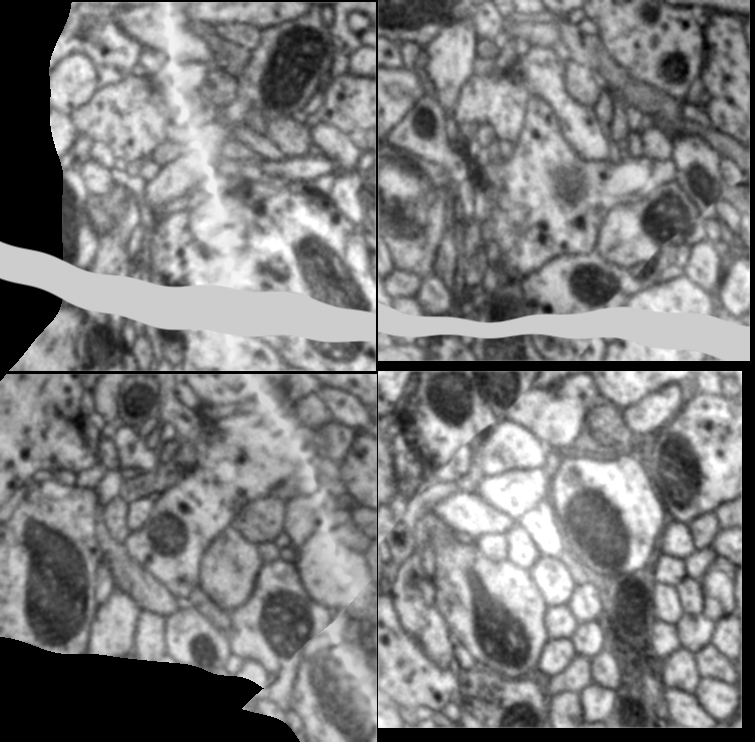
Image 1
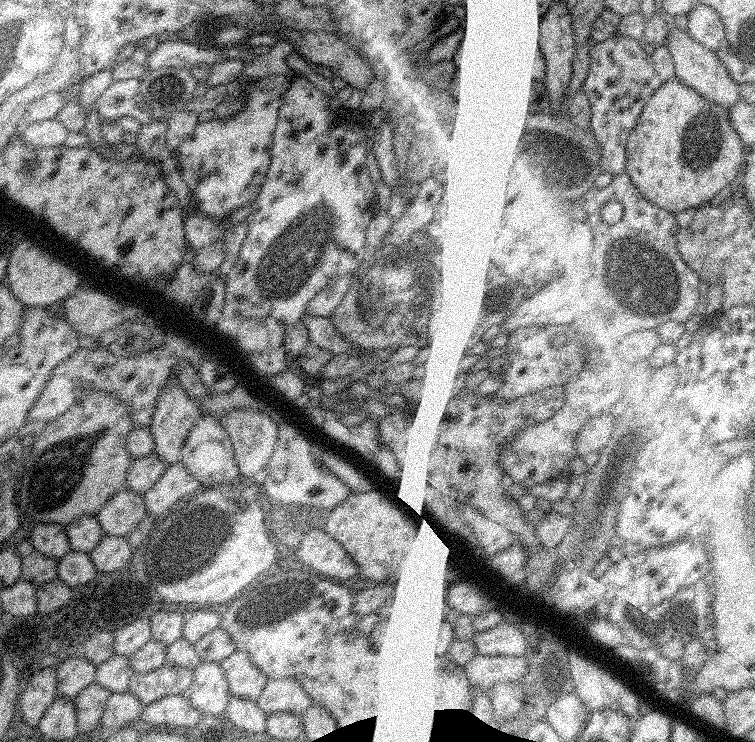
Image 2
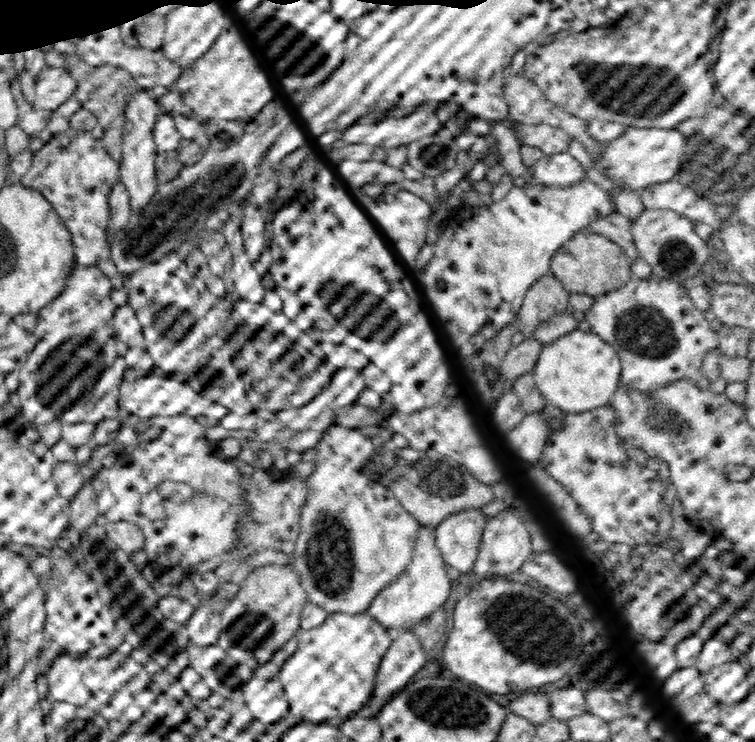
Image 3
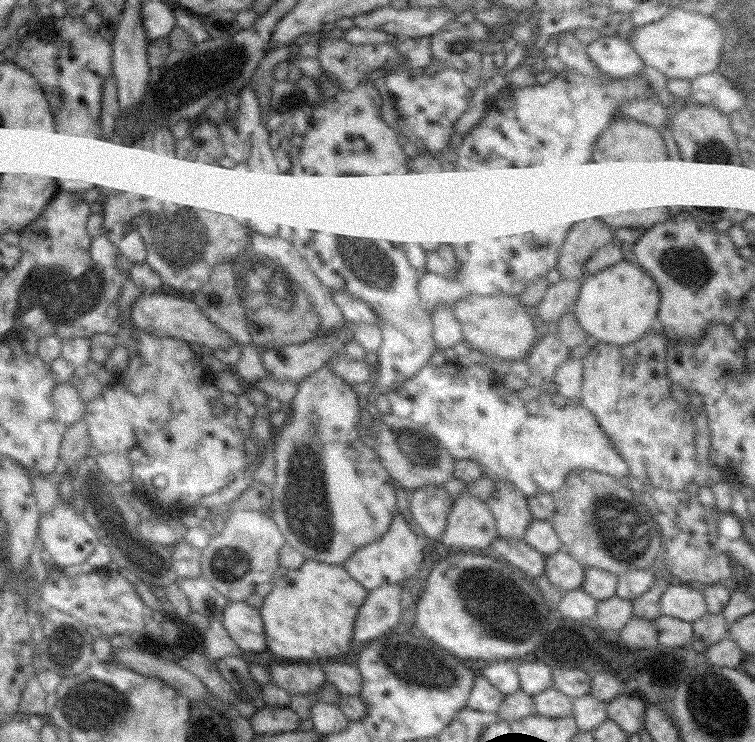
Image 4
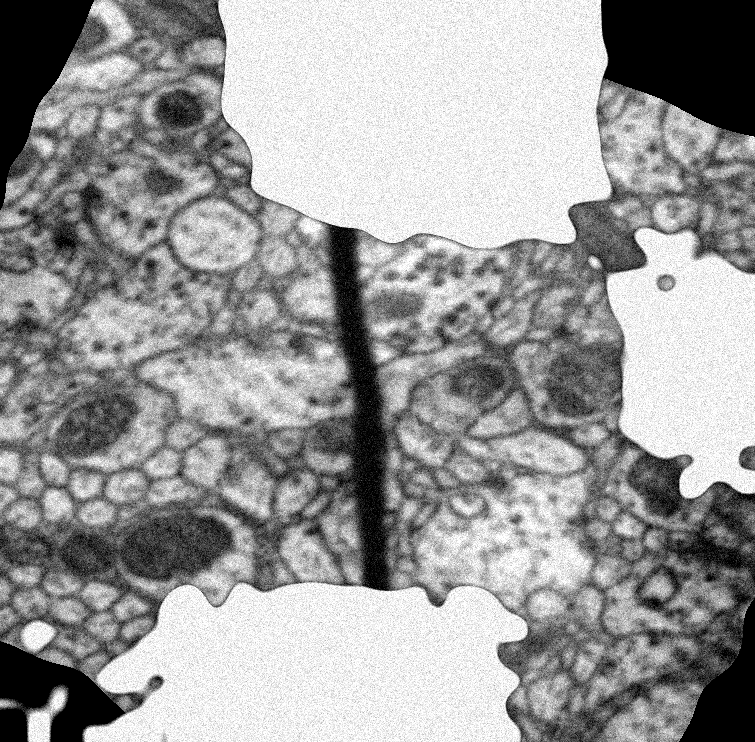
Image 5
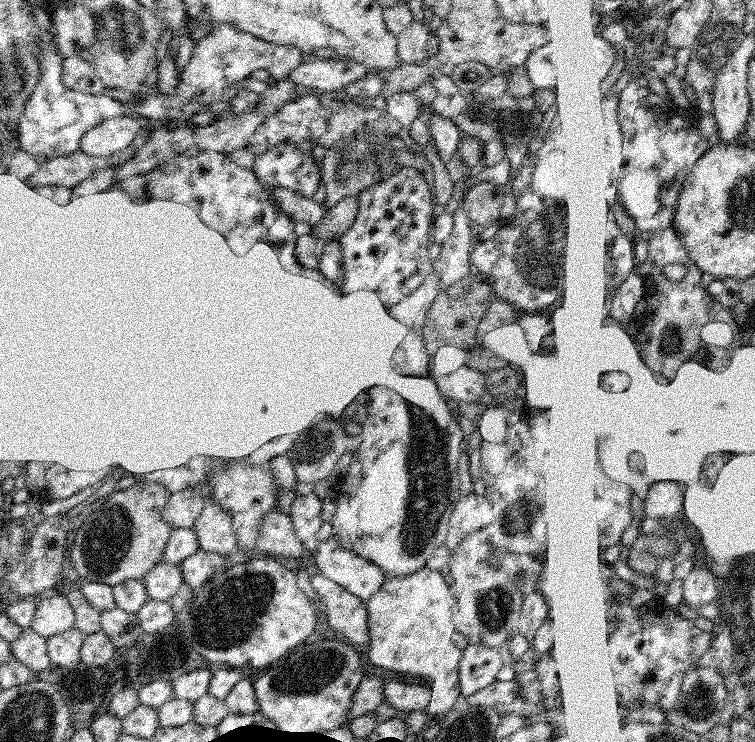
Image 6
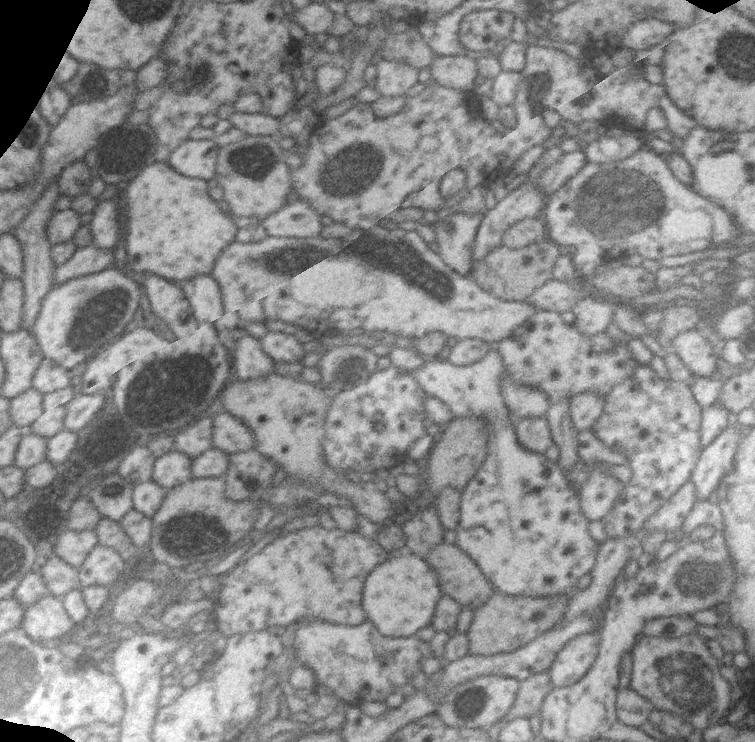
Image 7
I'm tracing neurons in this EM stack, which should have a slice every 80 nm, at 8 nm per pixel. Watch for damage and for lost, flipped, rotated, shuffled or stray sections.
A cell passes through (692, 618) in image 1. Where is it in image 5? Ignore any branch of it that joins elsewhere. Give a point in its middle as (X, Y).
(31, 604)

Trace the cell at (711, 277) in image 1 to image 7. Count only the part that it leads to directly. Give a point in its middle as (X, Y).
(197, 159)

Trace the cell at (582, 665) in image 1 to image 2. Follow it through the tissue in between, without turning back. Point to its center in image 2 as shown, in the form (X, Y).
(40, 570)

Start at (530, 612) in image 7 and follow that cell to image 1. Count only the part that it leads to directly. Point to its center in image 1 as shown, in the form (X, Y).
(231, 566)

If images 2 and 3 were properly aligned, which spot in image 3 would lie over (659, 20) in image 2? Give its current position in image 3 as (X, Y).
(22, 118)

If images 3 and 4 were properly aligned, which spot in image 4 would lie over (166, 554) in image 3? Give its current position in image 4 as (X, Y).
(157, 486)

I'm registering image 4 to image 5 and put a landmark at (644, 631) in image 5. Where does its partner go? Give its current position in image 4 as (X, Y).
(10, 450)

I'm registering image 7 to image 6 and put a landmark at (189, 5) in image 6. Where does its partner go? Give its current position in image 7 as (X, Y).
(730, 627)

